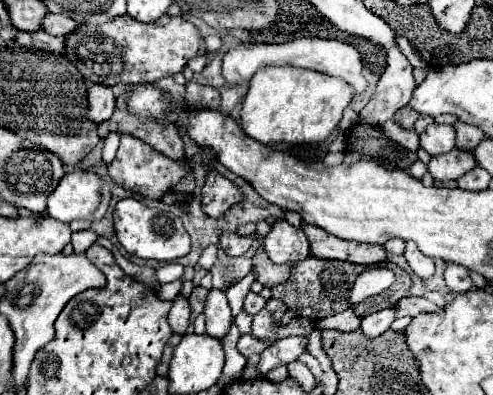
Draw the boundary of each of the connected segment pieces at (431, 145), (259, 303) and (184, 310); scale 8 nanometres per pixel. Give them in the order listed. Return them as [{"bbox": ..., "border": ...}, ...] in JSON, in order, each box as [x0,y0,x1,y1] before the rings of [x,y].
[{"bbox":[420,123,456,155],"border":[[[432,123],[420,133],[420,147],[428,151],[430,155],[448,153],[454,149],[456,141],[456,129],[452,125],[438,125]]]},{"bbox":[244,293,266,315],"border":[[[248,293],[248,297],[244,299],[244,311],[250,315],[256,315],[260,309],[264,309],[264,305],[266,305],[266,299],[256,293]]]},{"bbox":[170,297,190,335],"border":[[[176,297],[174,307],[170,311],[170,327],[176,335],[186,335],[186,329],[190,325],[190,305],[186,299]]]}]

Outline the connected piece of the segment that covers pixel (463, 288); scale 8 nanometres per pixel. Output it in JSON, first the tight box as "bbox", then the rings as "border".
{"bbox":[444,263,474,293],"border":[[[450,263],[446,267],[446,273],[444,273],[444,279],[446,279],[446,285],[450,287],[450,291],[454,293],[466,293],[474,287],[472,279],[470,279],[470,271],[462,265],[454,265]]]}

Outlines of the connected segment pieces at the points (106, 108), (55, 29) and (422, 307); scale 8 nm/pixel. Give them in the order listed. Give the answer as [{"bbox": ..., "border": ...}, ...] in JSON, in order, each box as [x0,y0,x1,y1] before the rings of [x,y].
[{"bbox":[88,85,116,123],"border":[[[90,85],[88,87],[88,105],[90,105],[90,115],[94,117],[96,123],[102,123],[112,117],[116,109],[116,97],[112,87],[108,85]]]},{"bbox":[42,13,78,35],"border":[[[48,13],[42,21],[42,31],[50,33],[50,35],[64,35],[70,33],[70,29],[76,29],[78,23],[66,15],[56,15],[56,13]]]},{"bbox":[396,297,438,317],"border":[[[406,297],[400,299],[396,305],[396,317],[414,317],[418,313],[428,313],[428,311],[438,311],[438,307],[424,297]]]}]

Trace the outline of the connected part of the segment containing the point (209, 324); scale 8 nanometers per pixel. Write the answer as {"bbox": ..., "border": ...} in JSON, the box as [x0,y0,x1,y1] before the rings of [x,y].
{"bbox":[204,289,232,339],"border":[[[212,289],[208,299],[206,299],[206,309],[204,309],[204,317],[206,317],[206,333],[222,339],[230,327],[232,327],[232,309],[228,305],[226,293],[220,289]]]}

